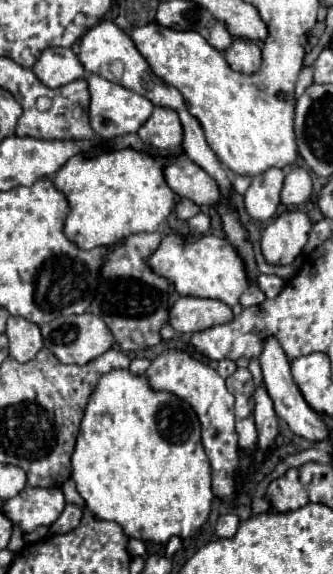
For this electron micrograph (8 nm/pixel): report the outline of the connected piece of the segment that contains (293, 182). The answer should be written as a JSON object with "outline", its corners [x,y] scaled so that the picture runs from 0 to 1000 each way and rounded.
{"outline":[[[880,287],[856,305],[856,319],[844,329],[844,354],[856,361],[898,361],[934,340],[934,308],[910,291]]]}

